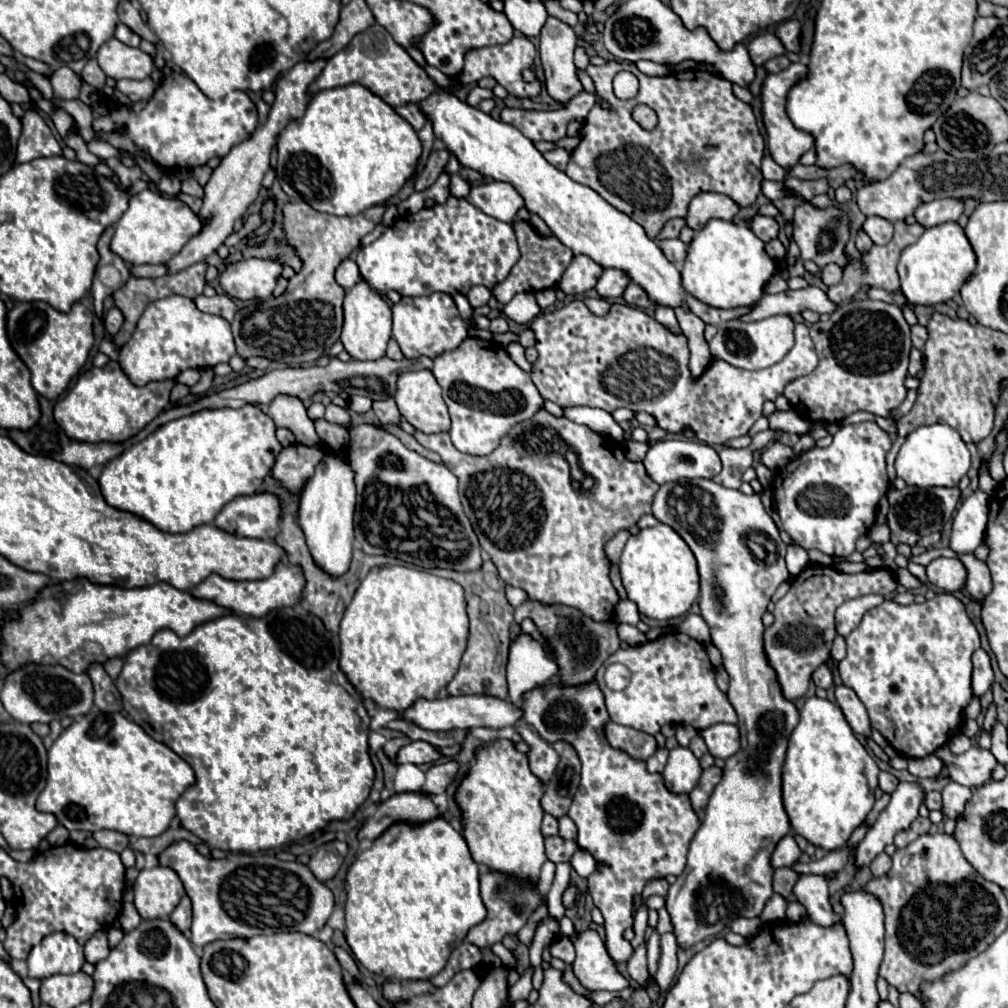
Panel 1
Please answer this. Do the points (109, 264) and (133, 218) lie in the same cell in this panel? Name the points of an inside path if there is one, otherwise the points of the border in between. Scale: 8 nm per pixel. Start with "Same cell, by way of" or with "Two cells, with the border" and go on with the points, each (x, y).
Two cells, with the border (113, 226), (115, 231), (114, 236), (110, 241), (110, 251), (112, 251), (112, 253), (116, 253), (118, 257), (121, 257), (127, 264), (129, 264)

